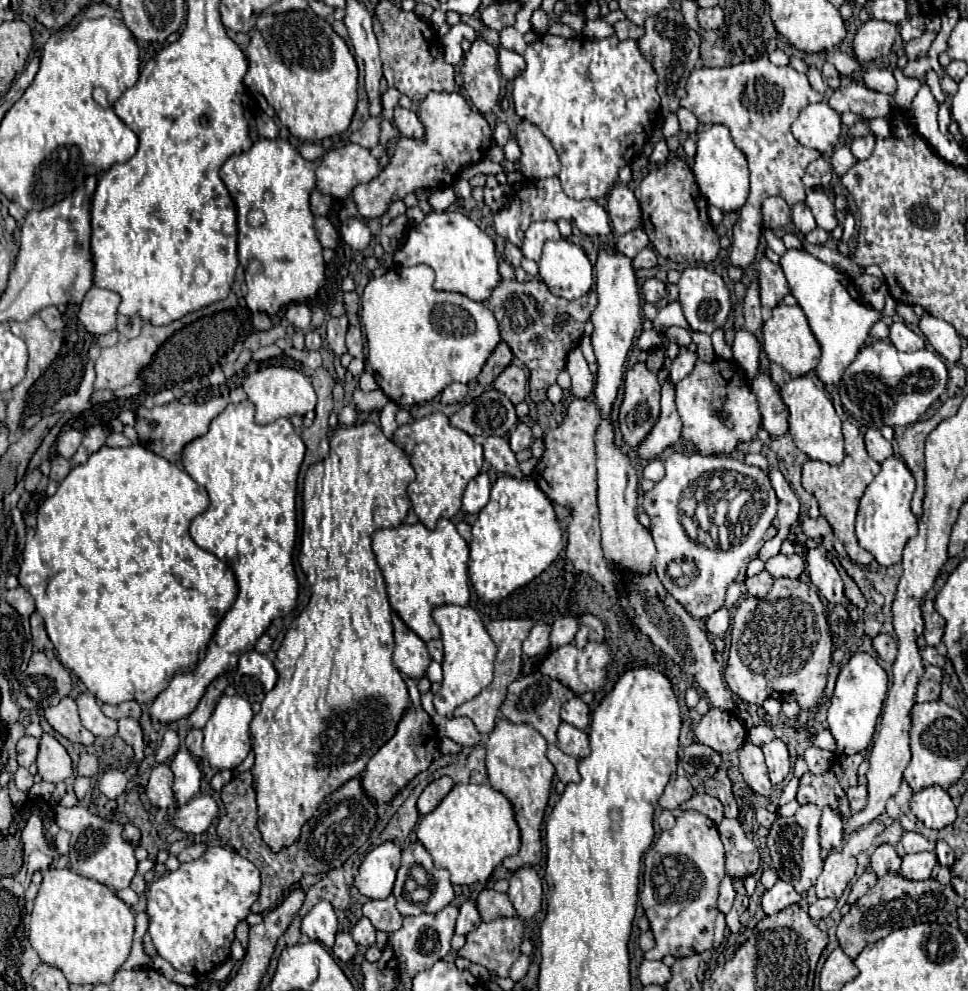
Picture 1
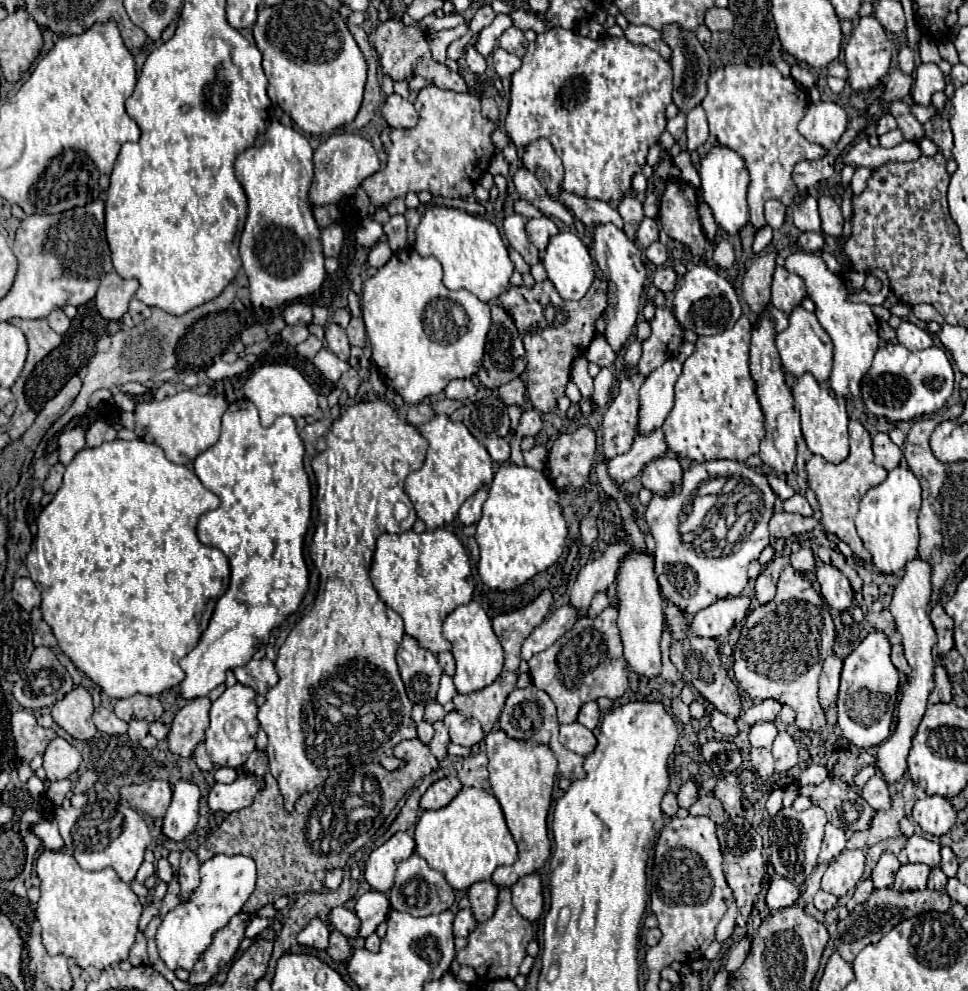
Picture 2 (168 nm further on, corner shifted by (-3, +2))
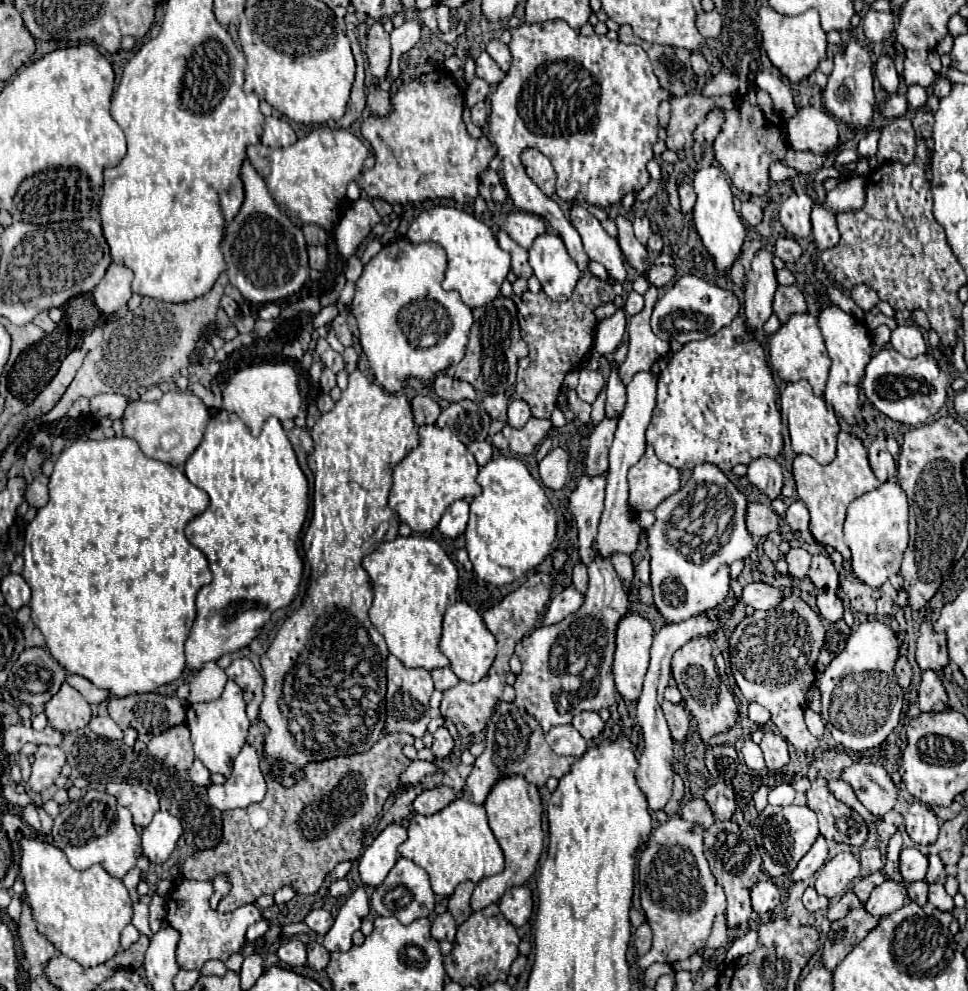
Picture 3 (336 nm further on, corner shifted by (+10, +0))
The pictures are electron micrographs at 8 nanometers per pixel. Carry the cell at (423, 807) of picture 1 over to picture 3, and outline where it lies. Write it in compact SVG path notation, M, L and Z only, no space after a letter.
M435 787L435 789L429 789L429 791L423 791L421 795L417 795L417 799L413 801L413 809L421 815L433 815L441 809L445 809L451 801L455 801L457 795L451 787Z

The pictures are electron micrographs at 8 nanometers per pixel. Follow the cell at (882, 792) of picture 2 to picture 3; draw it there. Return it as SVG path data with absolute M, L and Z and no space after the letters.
M855 761L843 769L841 779L851 785L857 799L877 817L889 813L897 803L897 787L889 773L877 763Z

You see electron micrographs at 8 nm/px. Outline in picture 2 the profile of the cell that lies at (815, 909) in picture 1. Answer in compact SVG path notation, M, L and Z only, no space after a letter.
M818 891L818 893L814 895L814 905L816 905L818 911L824 911L824 913L826 913L826 911L834 909L836 903L838 903L838 897L834 897L834 895L826 893L826 891Z

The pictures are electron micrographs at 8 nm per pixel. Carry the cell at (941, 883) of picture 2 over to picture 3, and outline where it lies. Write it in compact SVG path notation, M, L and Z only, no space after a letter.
M917 881L917 883L911 883L907 887L907 893L909 893L909 899L915 901L919 907L923 907L927 903L927 883L925 881Z

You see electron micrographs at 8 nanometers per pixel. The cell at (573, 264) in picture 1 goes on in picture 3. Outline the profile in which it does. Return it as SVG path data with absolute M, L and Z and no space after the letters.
M543 233L535 239L529 249L529 263L543 291L553 301L567 301L571 297L581 271L557 233Z

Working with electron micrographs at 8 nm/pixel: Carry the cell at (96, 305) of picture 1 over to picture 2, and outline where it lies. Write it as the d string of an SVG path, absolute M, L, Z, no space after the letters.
M108 273L98 287L98 293L94 297L96 311L106 321L120 321L122 315L128 309L128 303L132 295L138 289L136 279L122 279L116 273Z

